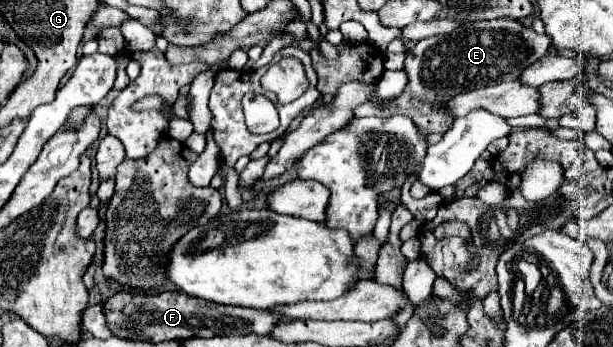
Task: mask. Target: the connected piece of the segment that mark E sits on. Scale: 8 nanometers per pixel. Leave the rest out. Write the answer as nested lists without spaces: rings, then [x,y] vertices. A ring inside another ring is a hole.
[[[512,18],[466,22],[448,34],[424,38],[406,54],[404,70],[408,74],[408,84],[402,96],[386,104],[386,110],[396,110],[398,114],[410,116],[410,120],[414,120],[424,134],[446,132],[452,118],[442,110],[442,102],[458,92],[472,90],[482,84],[516,80],[526,66],[540,60],[548,52],[550,44],[550,36],[536,34],[532,28],[526,28]]]

